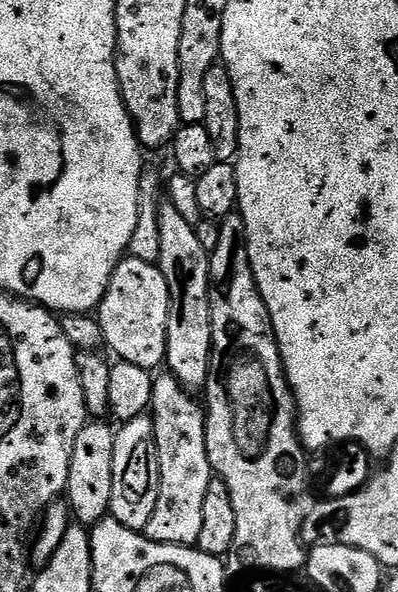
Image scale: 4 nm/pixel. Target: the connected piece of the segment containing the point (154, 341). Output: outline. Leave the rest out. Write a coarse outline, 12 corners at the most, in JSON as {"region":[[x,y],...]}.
{"region":[[123,257],[96,310],[117,360],[166,359],[168,279]]}

